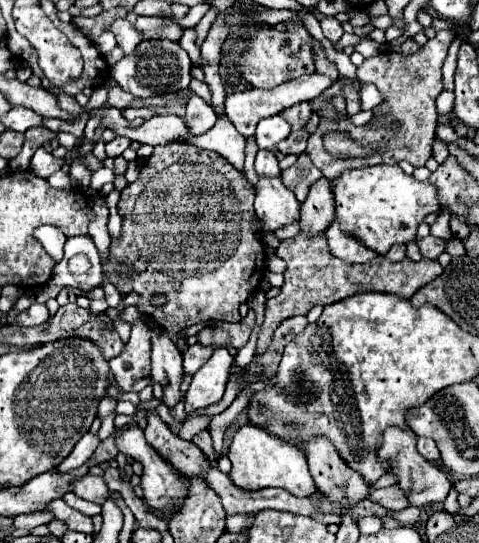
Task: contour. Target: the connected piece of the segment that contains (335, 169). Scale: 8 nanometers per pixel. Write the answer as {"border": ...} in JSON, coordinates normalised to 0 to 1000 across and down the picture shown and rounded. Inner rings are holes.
{"border":[[[921,55],[904,74],[896,74],[879,96],[862,103],[837,103],[829,96],[795,96],[779,107],[766,107],[745,125],[745,144],[754,151],[775,151],[791,162],[791,169],[808,180],[804,192],[777,201],[779,217],[791,212],[818,212],[825,228],[804,236],[779,236],[779,232],[737,232],[733,221],[683,221],[670,217],[660,241],[647,249],[641,260],[639,282],[647,287],[653,302],[670,313],[683,330],[704,328],[724,309],[754,309],[775,302],[833,302],[837,295],[850,295],[862,306],[887,306],[887,298],[900,291],[900,265],[908,258],[908,232],[912,232],[912,203],[908,184],[925,169],[925,144],[921,144],[921,122],[933,103],[933,88],[942,74],[954,63],[942,55]],[[683,243],[720,243],[737,258],[754,262],[758,269],[791,265],[791,273],[766,287],[766,291],[695,291],[674,265],[674,247]],[[831,243],[831,245],[827,245]]]}

